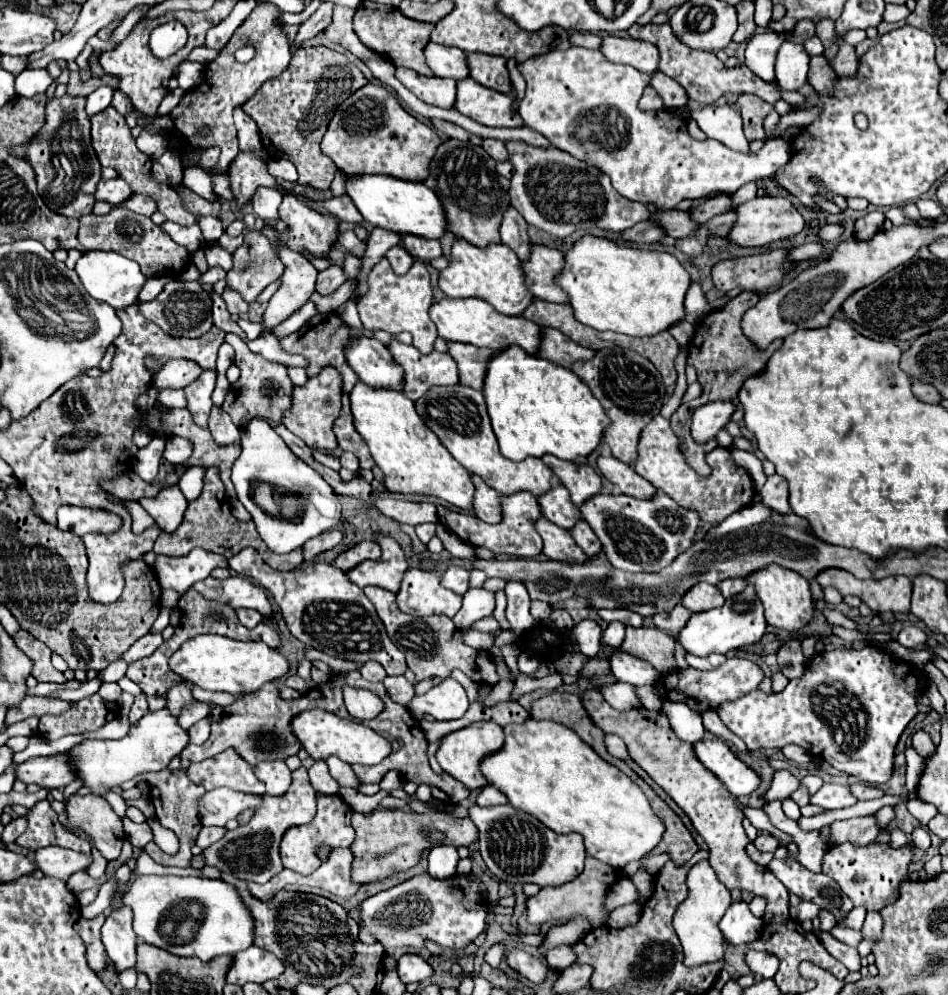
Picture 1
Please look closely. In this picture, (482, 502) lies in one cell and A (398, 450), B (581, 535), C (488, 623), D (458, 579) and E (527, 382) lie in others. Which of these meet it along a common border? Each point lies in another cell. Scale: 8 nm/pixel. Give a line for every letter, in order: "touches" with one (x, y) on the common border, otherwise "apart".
A: touches (473, 492)
B: apart
C: apart
D: apart
E: apart

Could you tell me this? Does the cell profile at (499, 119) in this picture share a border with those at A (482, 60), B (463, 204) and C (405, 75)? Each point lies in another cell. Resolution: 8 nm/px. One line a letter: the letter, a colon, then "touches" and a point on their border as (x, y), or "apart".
A: touches (487, 86)
B: apart
C: touches (455, 94)

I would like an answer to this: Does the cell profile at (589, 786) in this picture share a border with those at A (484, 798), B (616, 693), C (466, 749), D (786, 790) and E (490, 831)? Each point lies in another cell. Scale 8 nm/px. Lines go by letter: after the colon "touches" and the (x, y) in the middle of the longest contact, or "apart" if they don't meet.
A: touches (500, 792)
B: apart
C: touches (489, 754)
D: apart
E: touches (551, 828)

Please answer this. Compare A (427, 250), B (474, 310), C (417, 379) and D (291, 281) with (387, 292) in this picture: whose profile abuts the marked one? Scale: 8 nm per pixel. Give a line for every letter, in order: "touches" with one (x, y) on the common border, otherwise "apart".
A: touches (422, 260)
B: touches (432, 320)
C: touches (420, 351)
D: apart

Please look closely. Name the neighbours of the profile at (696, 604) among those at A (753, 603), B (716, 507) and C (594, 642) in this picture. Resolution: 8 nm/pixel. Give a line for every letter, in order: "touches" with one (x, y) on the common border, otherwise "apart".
A: touches (709, 608)
B: apart
C: apart

